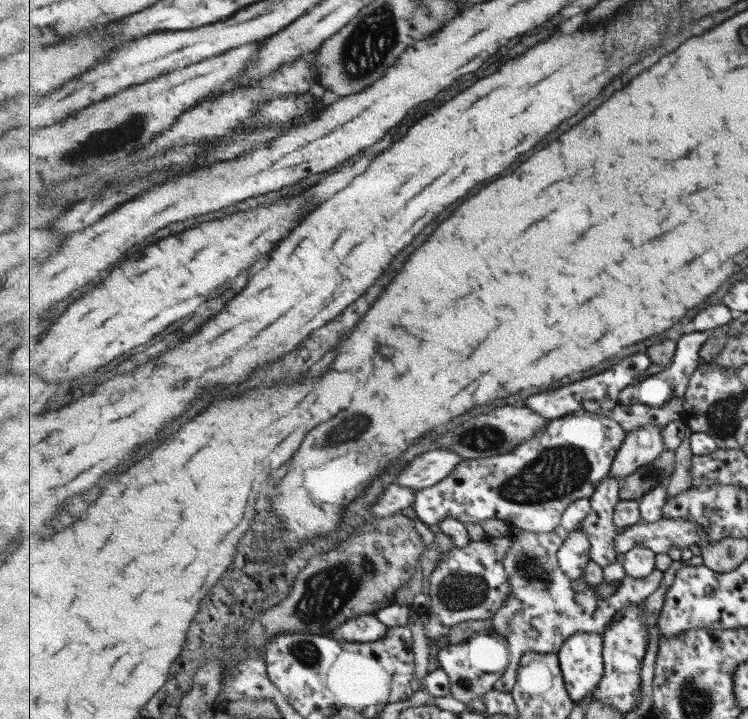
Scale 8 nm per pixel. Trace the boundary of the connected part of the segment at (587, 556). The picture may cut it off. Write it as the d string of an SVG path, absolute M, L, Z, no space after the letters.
M581 527L570 531L558 552L559 564L573 580L585 574L585 568L591 560L591 541L589 541L589 535Z

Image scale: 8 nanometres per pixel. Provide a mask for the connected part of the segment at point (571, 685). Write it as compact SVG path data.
M579 632L563 644L558 652L567 690L579 702L591 695L605 674L604 636Z

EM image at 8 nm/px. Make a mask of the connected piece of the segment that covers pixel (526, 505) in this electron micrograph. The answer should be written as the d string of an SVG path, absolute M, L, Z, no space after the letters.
M579 411L577 414L553 420L511 452L484 459L463 459L436 486L418 491L414 506L416 516L433 528L445 517L479 524L482 520L500 518L517 530L551 532L562 524L563 514L571 503L591 498L610 476L612 465L627 435L627 431L617 421L595 413Z

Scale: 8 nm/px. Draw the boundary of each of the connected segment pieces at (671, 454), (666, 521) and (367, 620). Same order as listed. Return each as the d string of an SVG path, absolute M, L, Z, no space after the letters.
M663 451L651 464L645 464L623 480L621 500L640 500L661 484L667 484L676 469L676 451Z
M661 518L652 523L639 522L617 535L615 552L621 556L634 546L645 545L655 551L655 554L665 555L673 545L687 548L689 544L703 543L707 537L705 529L707 528L685 518Z
M375 614L351 617L330 636L347 642L375 642L387 635L388 627Z

